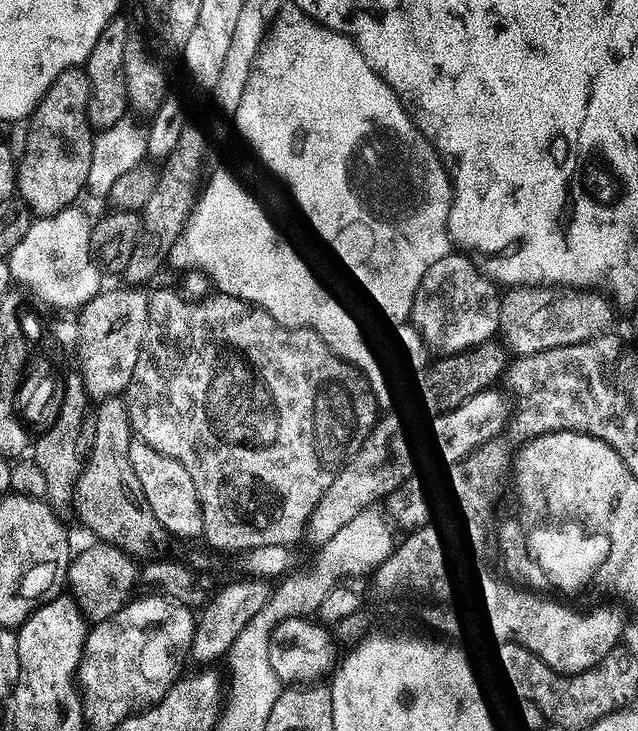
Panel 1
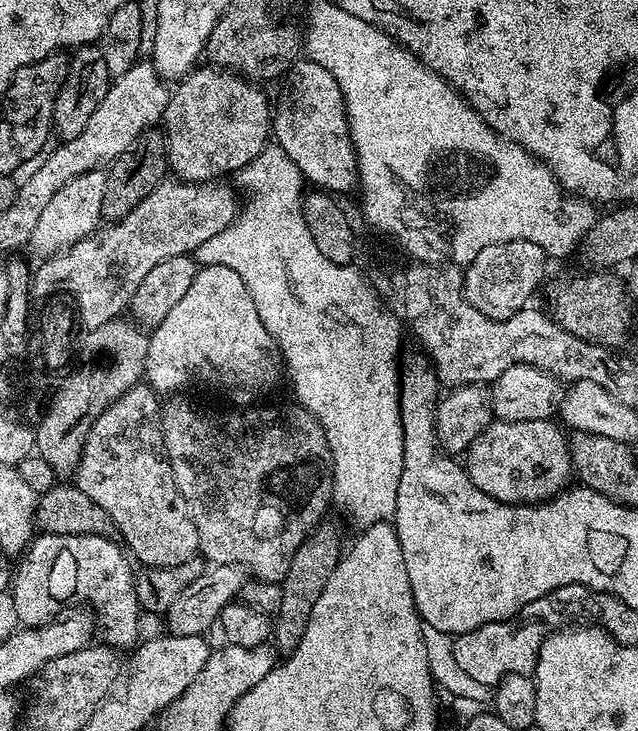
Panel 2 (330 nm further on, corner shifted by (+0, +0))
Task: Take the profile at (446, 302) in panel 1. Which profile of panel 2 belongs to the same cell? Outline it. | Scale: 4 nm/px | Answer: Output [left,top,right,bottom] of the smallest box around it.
[464,240,546,320]

